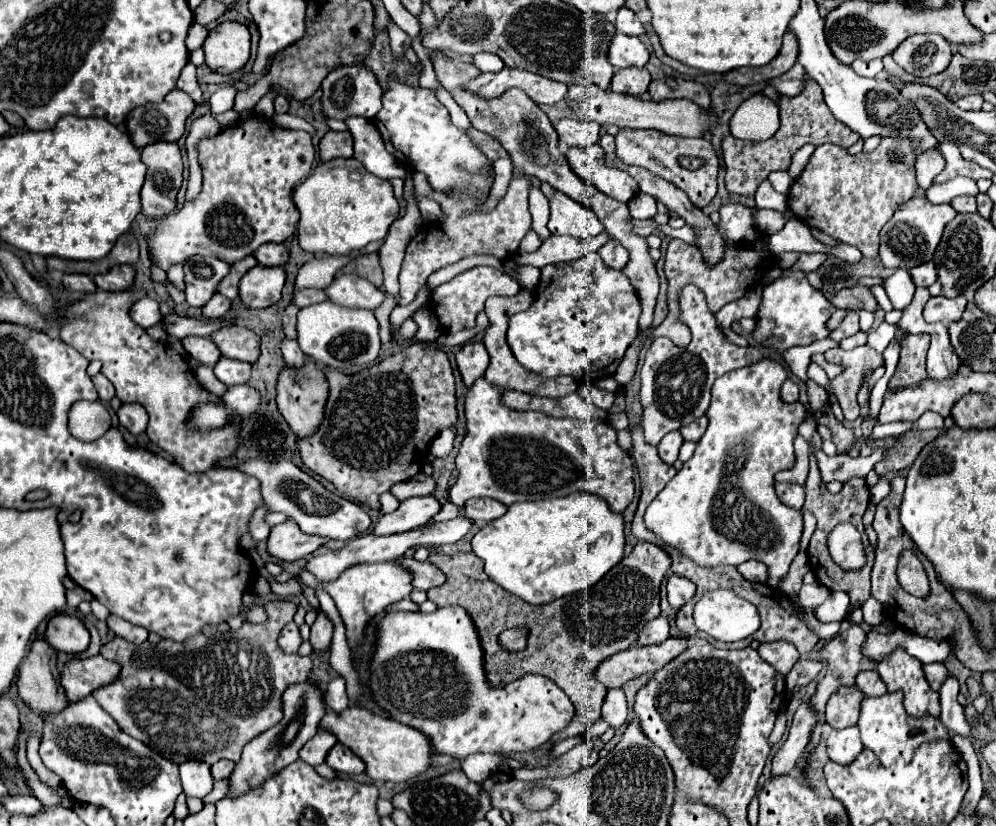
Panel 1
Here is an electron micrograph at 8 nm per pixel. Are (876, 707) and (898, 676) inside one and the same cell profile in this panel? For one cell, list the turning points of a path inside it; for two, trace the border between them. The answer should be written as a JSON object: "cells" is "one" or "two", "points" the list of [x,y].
{"cells":"two","points":[[887,693],[901,691],[904,696],[903,706],[907,714],[913,718],[925,716],[939,718]]}

